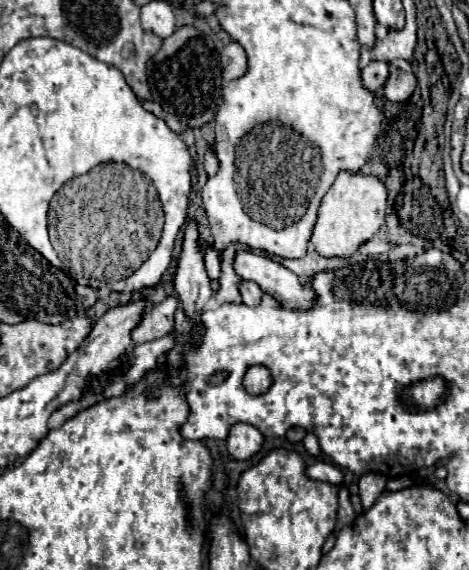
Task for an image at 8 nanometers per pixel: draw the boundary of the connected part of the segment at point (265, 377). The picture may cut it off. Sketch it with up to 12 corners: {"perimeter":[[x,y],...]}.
{"perimeter":[[250,367],[244,377],[244,387],[258,393],[264,383],[264,391],[270,387],[272,377],[266,367]]}

